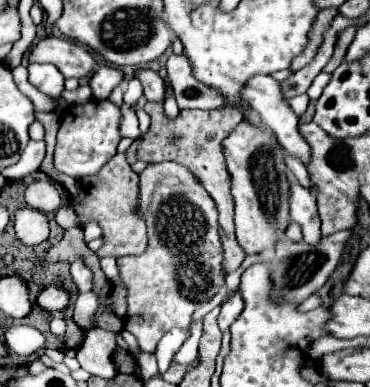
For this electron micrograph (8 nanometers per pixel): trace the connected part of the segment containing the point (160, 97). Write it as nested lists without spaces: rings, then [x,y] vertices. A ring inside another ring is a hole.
[[[140,69],[134,73],[134,77],[140,79],[142,89],[144,89],[144,97],[148,101],[164,101],[164,83],[156,71]]]

